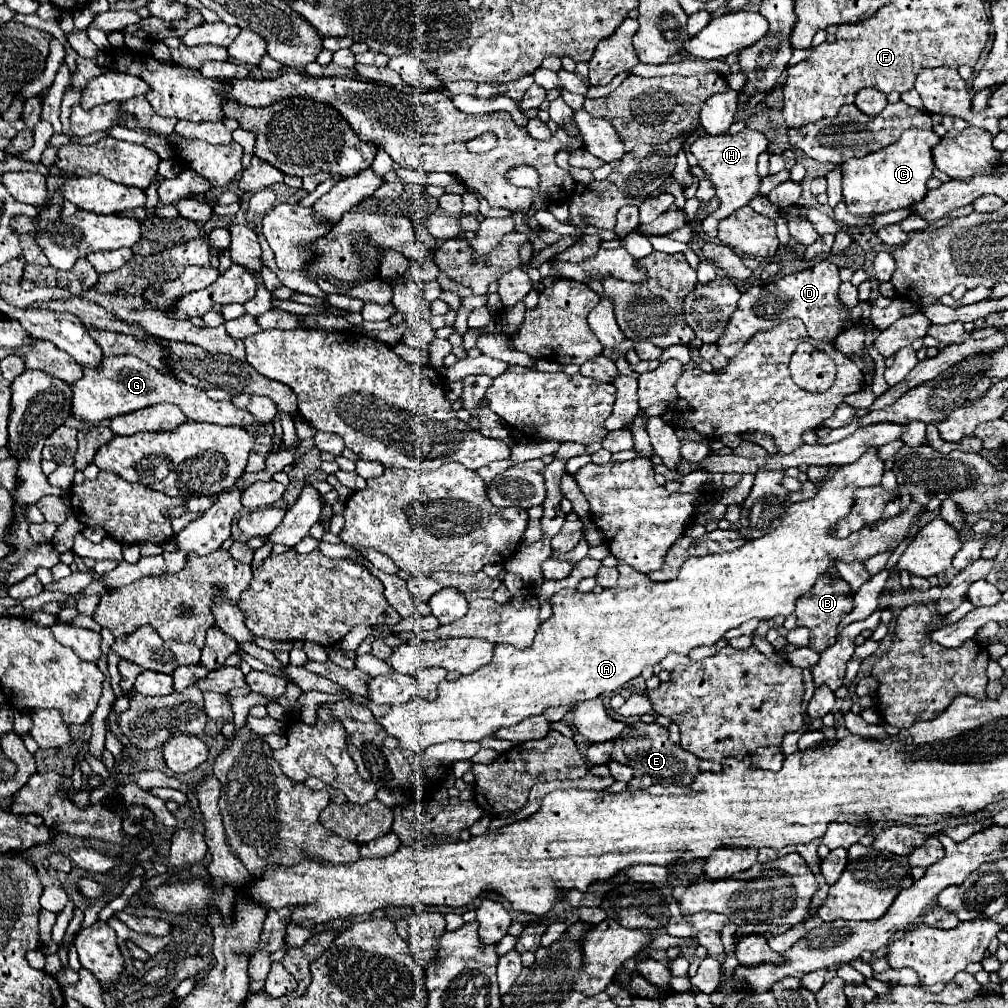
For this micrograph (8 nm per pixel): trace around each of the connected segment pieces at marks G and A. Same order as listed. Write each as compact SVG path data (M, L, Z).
M118 355L118 357L104 357L102 367L84 367L82 379L78 383L70 385L72 389L72 415L80 421L104 421L112 419L116 415L126 415L150 405L158 403L174 403L178 405L190 421L200 423L216 423L216 425L238 425L238 427L256 427L260 425L258 419L254 419L250 413L234 407L230 401L212 401L206 391L186 385L178 381L172 375L160 373L148 363L142 363L142 359L134 355Z
M870 447L870 449L866 451L866 455L862 455L858 461L854 461L852 465L840 467L840 469L818 489L818 493L816 493L814 499L808 499L808 501L802 501L802 503L794 503L794 505L788 509L788 515L784 517L784 521L782 521L772 533L768 533L768 535L764 535L764 537L760 537L760 539L748 541L748 543L744 543L740 549L730 551L730 553L706 555L706 557L690 557L690 559L680 567L678 577L672 579L672 581L666 581L666 583L654 583L654 581L648 579L648 575L642 575L642 573L634 571L628 563L622 563L622 559L618 559L620 579L618 579L616 587L604 589L600 595L596 595L596 593L578 593L578 591L572 591L572 589L562 589L562 591L558 591L558 593L550 599L552 609L554 609L554 615L552 615L548 621L544 621L544 623L540 625L540 629L538 629L538 633L536 633L536 639L534 639L532 647L516 649L516 647L512 647L512 645L494 645L494 657L492 657L492 661L490 661L486 667L480 667L478 671L474 671L474 673L470 673L470 675L462 675L462 677L458 677L458 679L454 679L454 681L442 681L442 683L438 685L438 695L436 695L436 699L432 699L432 701L426 701L426 699L422 699L422 697L412 697L412 699L406 701L406 703L392 705L390 711L388 711L386 715L382 715L382 717L376 717L376 721L384 727L384 731L386 731L388 737L398 739L400 749L410 749L410 751L414 751L416 755L422 755L430 745L436 745L436 743L442 743L442 741L448 741L448 739L456 739L456 741L480 741L480 739L484 739L484 737L488 737L488 735L494 735L500 727L510 727L510 725L520 723L520 721L526 719L526 717L542 715L548 707L554 707L554 705L574 705L574 703L578 703L578 701L596 699L596 697L600 697L600 695L604 695L604 693L614 693L614 691L622 689L630 679L636 679L636 677L642 673L644 667L660 663L668 653L688 655L688 653L690 653L692 649L696 649L696 647L714 645L718 639L724 637L724 633L726 633L728 629L734 629L734 627L742 625L742 623L748 621L748 619L772 619L772 617L776 617L776 615L784 615L784 617L786 617L786 615L794 613L794 601L796 601L802 593L806 593L806 591L812 589L812 585L814 585L814 581L818 579L818 575L832 571L832 567L834 567L836 561L856 561L856 559L858 559L858 561L866 561L866 559L870 559L872 555L878 555L878 553L884 553L884 551L894 551L894 549L898 547L898 543L908 535L910 523L912 523L914 519L922 519L922 515L926 513L926 509L924 509L922 505L916 505L916 503L912 501L912 503L910 503L910 509L908 509L906 513L900 513L896 519L880 521L874 529L864 527L864 529L856 531L854 535L850 535L850 537L846 537L846 539L836 539L836 537L830 533L830 527L832 527L834 523L838 523L838 519L842 519L842 517L846 517L846 515L850 513L852 503L854 503L854 499L852 499L854 491L856 491L858 487L880 485L883 474L884 461L878 457L878 449Z

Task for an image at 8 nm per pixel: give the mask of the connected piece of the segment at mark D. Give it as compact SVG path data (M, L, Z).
M820 261L812 269L806 269L806 271L794 273L794 275L786 275L776 281L764 283L760 287L748 289L746 293L742 293L734 315L730 315L730 323L726 325L726 331L716 341L718 351L726 357L734 357L744 349L744 345L756 331L770 329L770 327L786 321L786 319L792 319L792 317L798 317L804 321L808 335L814 341L830 341L832 343L840 335L840 331L854 325L854 323L846 321L848 309L844 309L844 311L840 309L840 303L836 297L838 285L840 285L838 267L830 261Z

